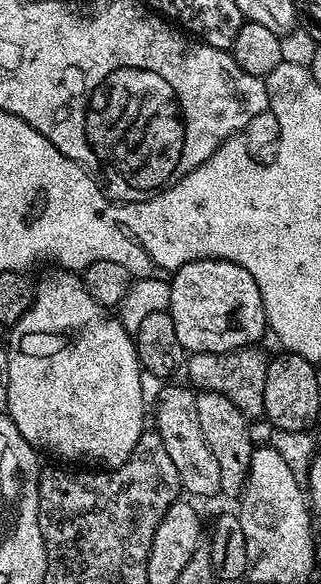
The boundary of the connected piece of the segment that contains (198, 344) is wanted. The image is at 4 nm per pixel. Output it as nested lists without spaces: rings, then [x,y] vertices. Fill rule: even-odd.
[[[190,261],[170,278],[173,327],[177,327],[177,339],[191,355],[228,353],[234,349],[246,349],[260,344],[263,332],[269,326],[261,291],[245,271],[232,261]]]

